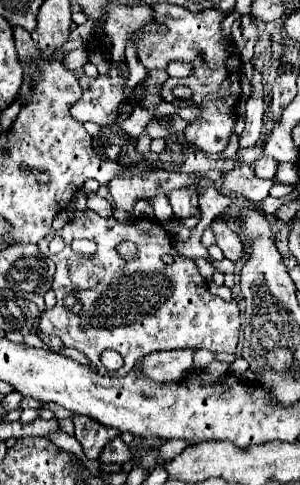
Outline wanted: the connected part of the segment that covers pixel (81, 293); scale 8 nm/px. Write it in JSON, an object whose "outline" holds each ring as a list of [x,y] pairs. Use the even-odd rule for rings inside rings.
{"outline":[[[84,210],[84,212],[78,212],[76,218],[64,228],[52,230],[46,238],[38,242],[38,246],[56,264],[52,290],[58,300],[52,310],[42,312],[40,332],[54,334],[64,342],[64,346],[76,348],[82,354],[86,354],[90,362],[98,368],[98,374],[102,376],[110,374],[100,362],[100,354],[108,348],[120,352],[124,358],[124,366],[118,372],[112,372],[112,376],[126,376],[126,372],[130,372],[136,362],[140,362],[150,352],[158,352],[158,350],[206,348],[214,354],[216,352],[228,352],[228,354],[236,352],[238,336],[240,336],[240,308],[236,300],[226,302],[210,294],[206,280],[200,276],[194,260],[180,256],[180,252],[174,246],[172,236],[166,232],[166,228],[158,220],[132,220],[130,224],[122,224],[114,216],[102,218],[92,210]],[[54,236],[60,236],[66,244],[64,250],[58,254],[48,252],[48,242]],[[74,238],[86,238],[86,240],[98,242],[98,252],[92,256],[82,256],[82,254],[72,252],[70,242]],[[124,240],[132,240],[138,246],[134,260],[122,260],[122,256],[118,254],[116,248]],[[82,324],[86,324],[88,328],[82,330],[80,328]]]}

